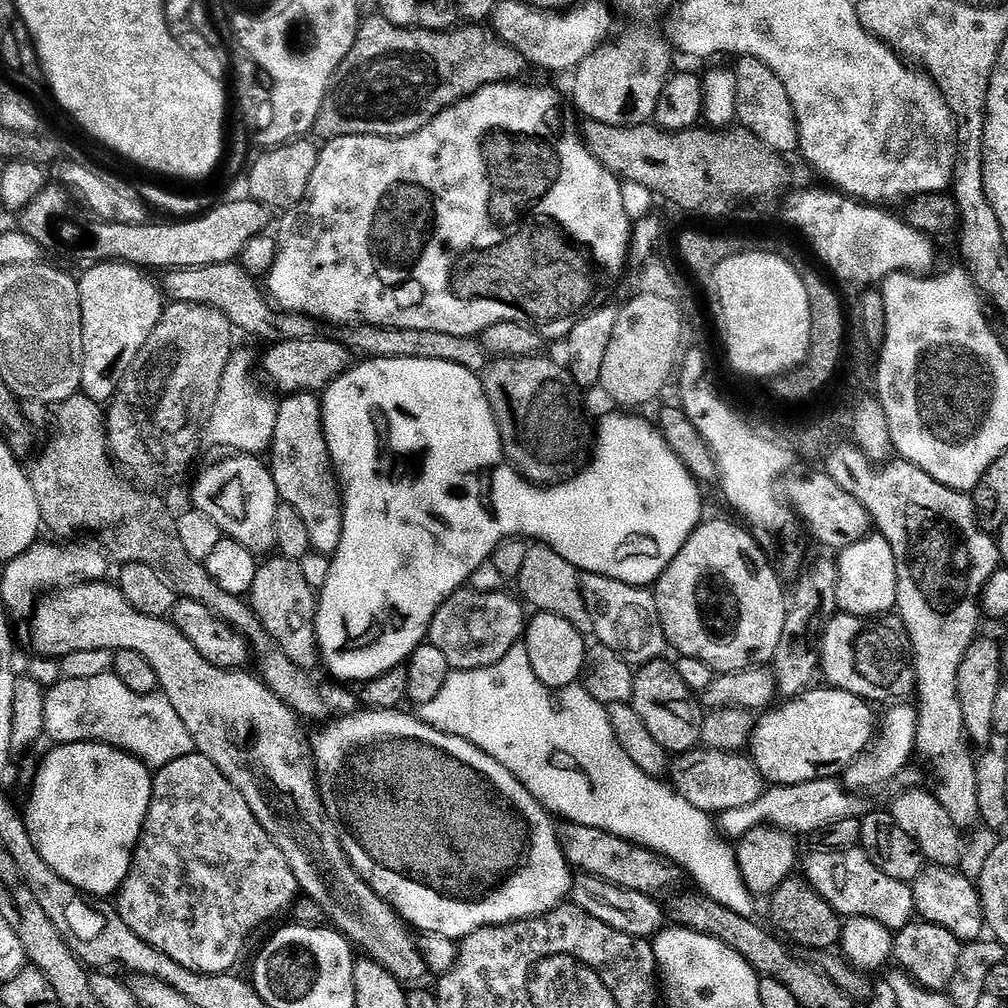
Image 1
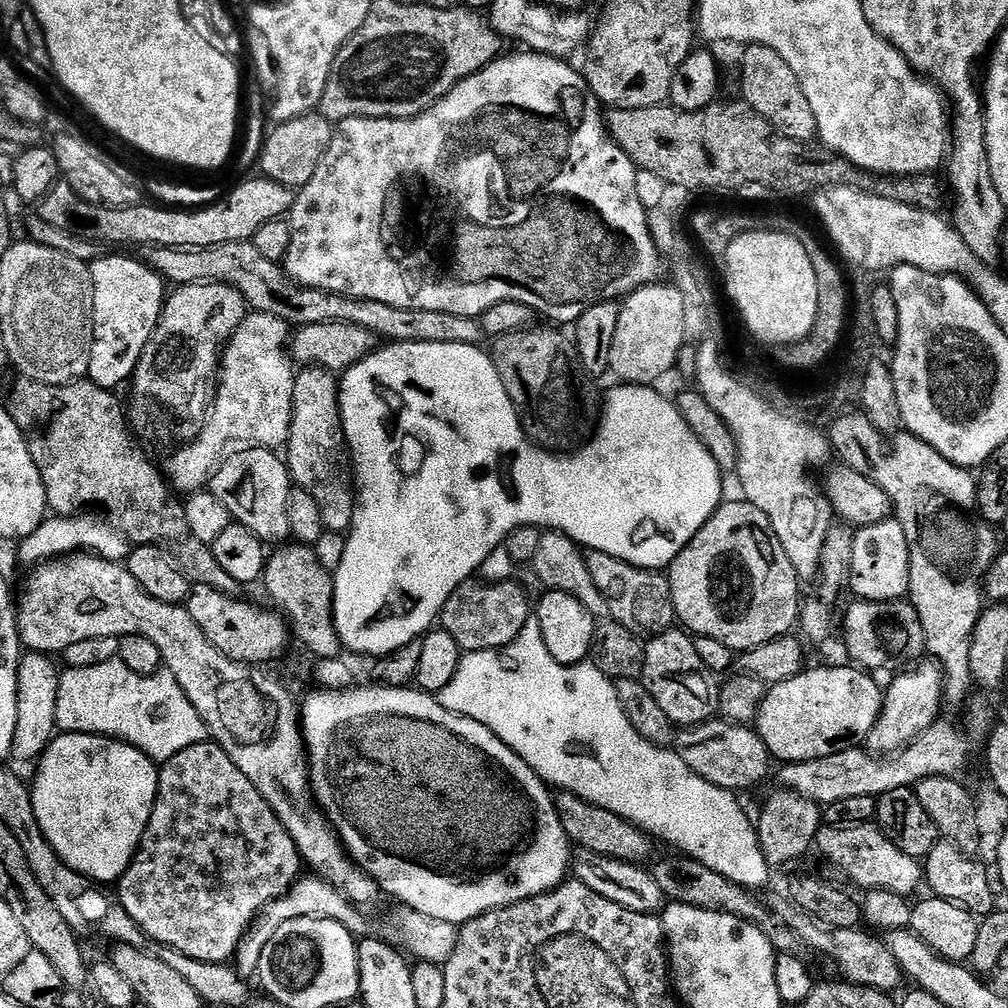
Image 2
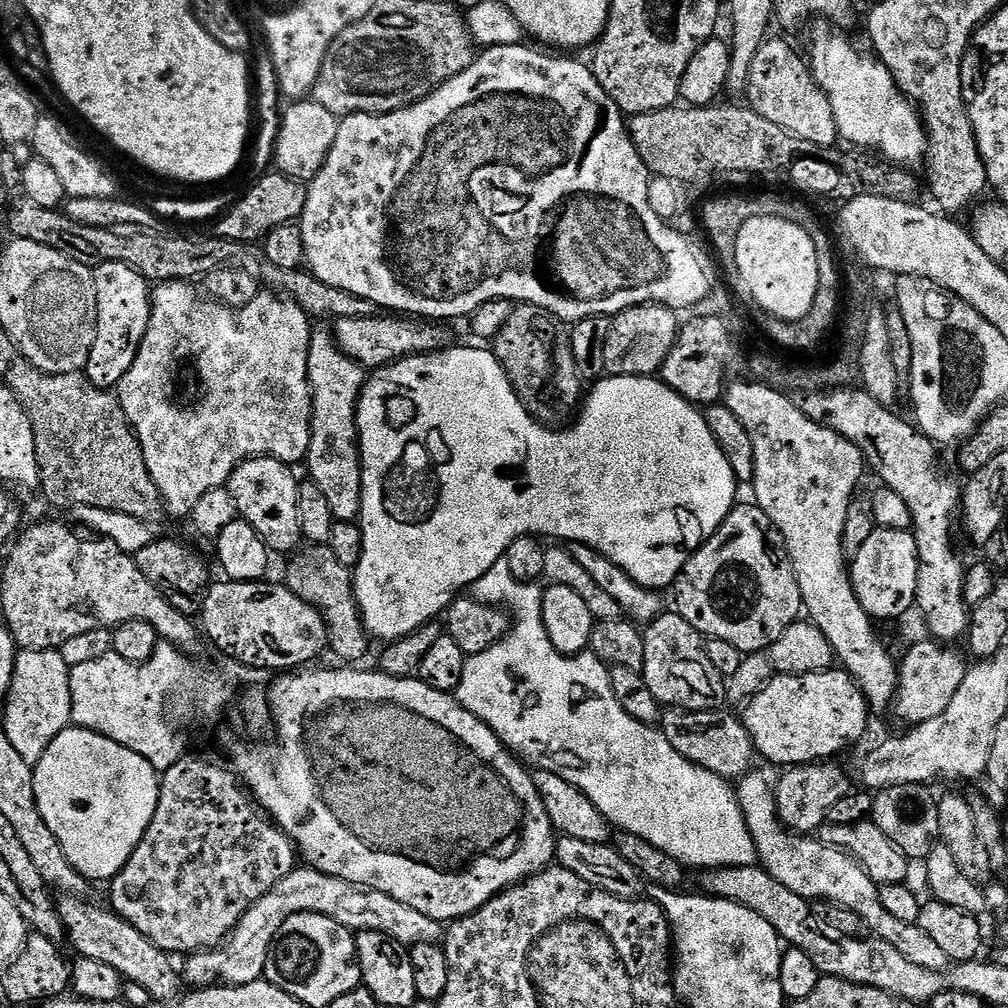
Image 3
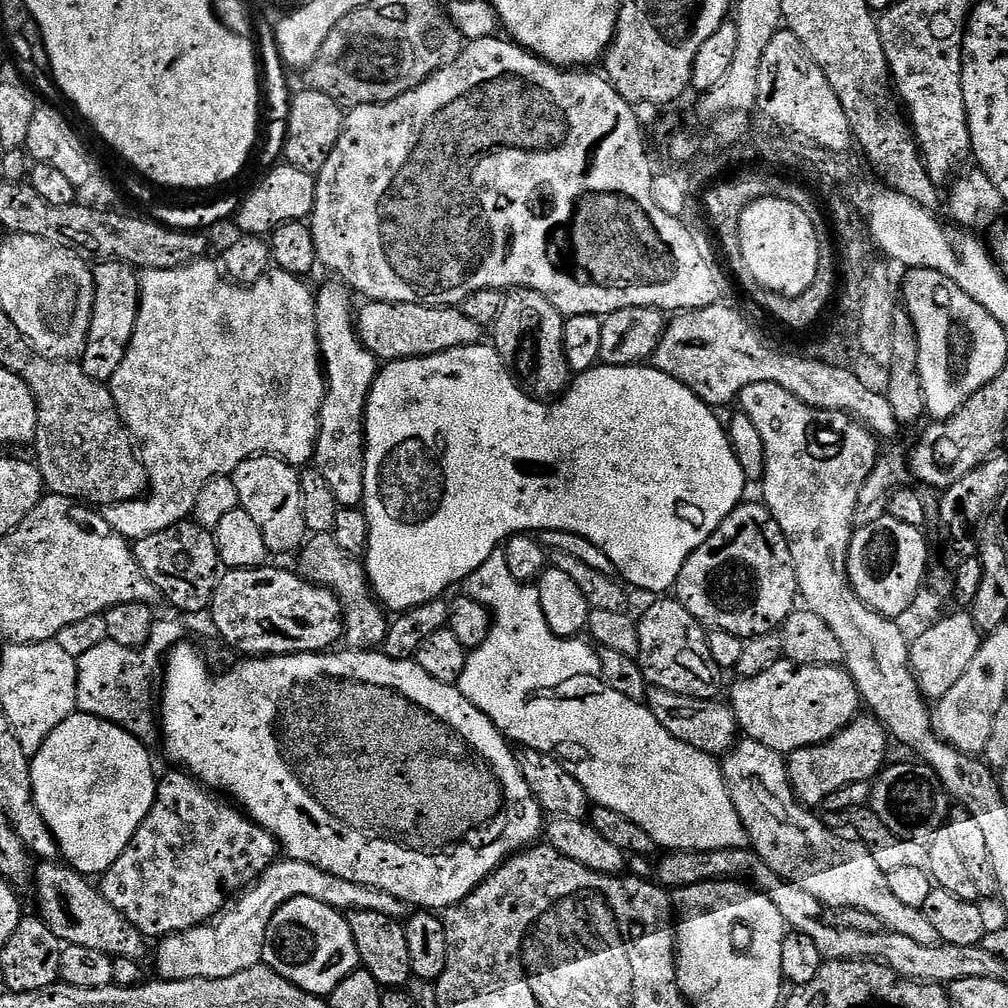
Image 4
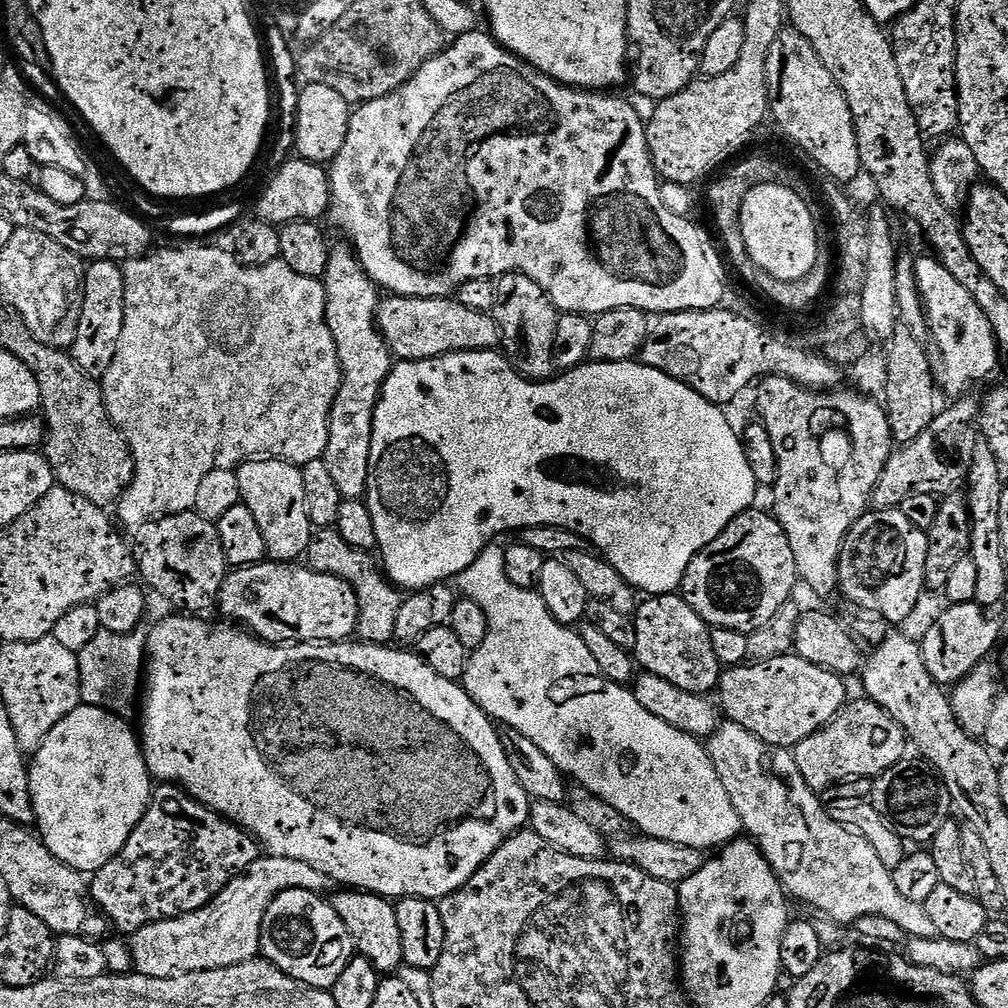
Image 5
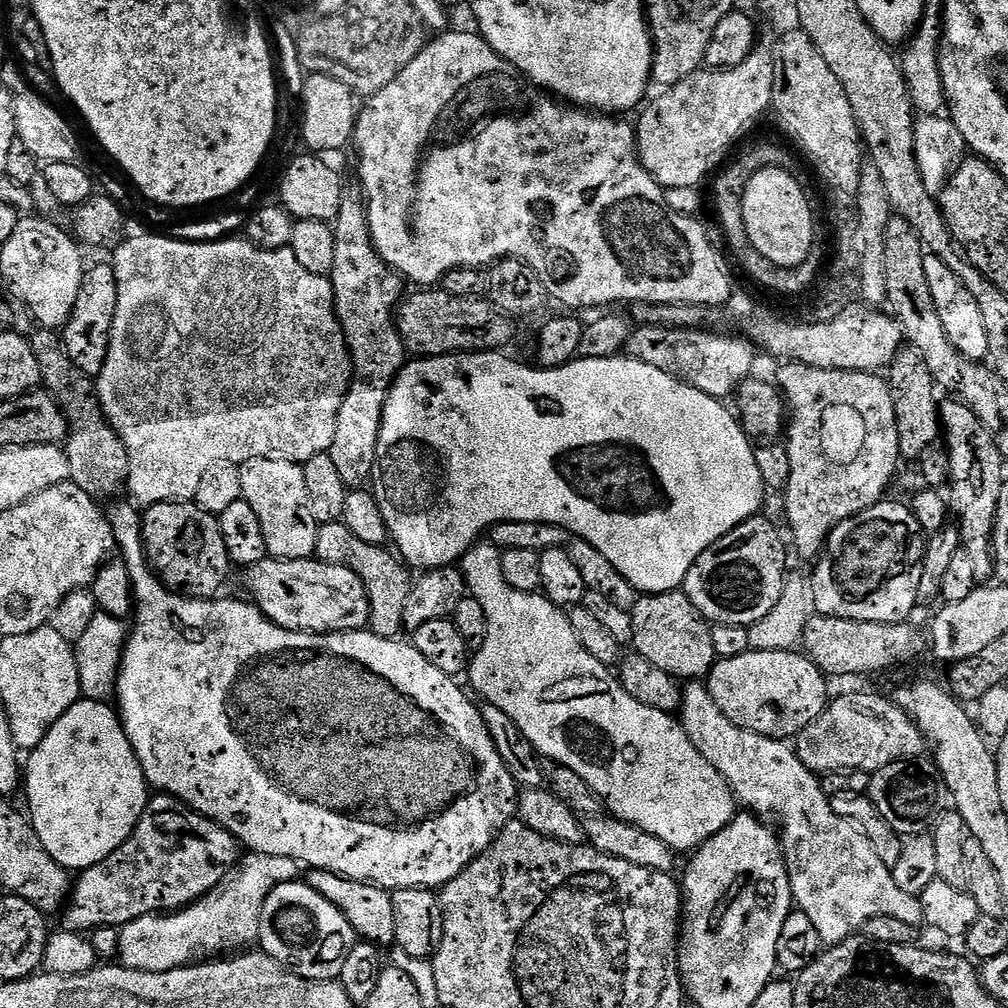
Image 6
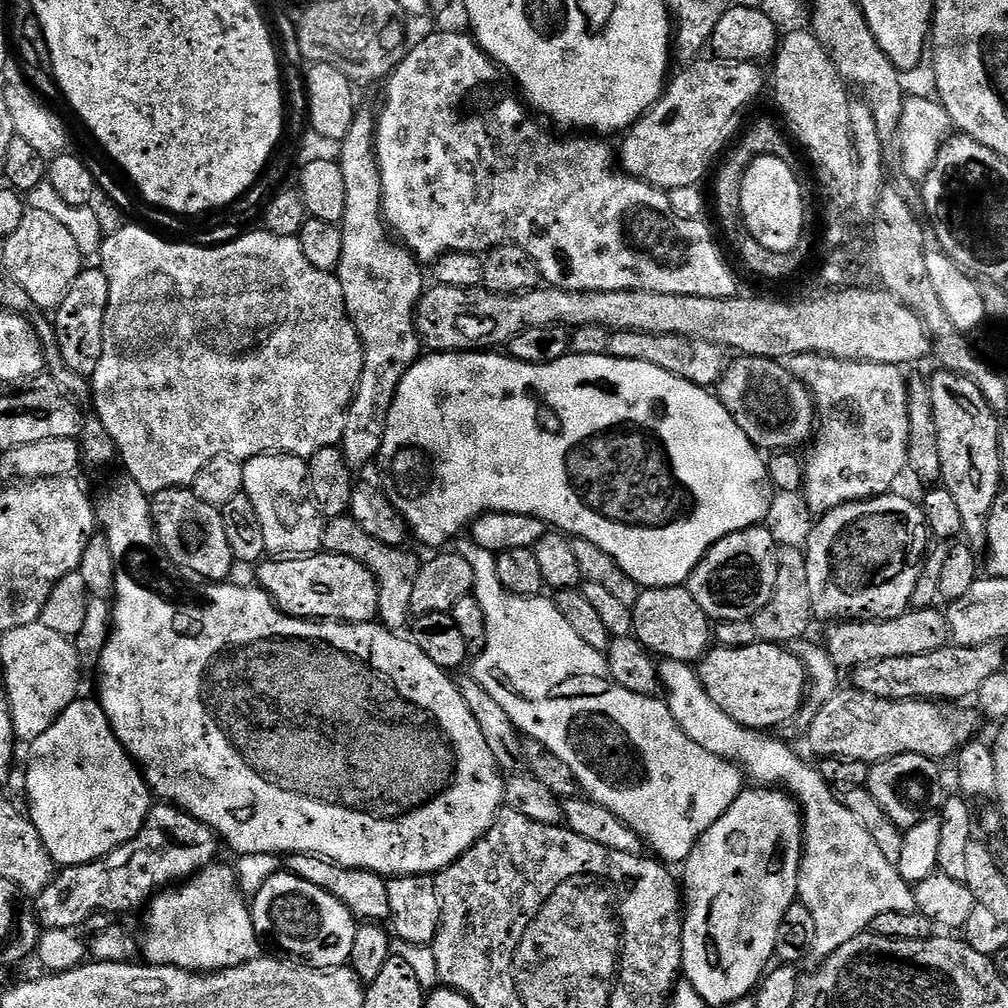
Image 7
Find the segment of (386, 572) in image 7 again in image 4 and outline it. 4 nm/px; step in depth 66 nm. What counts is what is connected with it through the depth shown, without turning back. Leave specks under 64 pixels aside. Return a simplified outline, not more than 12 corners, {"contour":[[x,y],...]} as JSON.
{"contour":[[326,532],[298,549],[299,575],[340,604],[342,640],[381,647],[390,625],[361,561]]}

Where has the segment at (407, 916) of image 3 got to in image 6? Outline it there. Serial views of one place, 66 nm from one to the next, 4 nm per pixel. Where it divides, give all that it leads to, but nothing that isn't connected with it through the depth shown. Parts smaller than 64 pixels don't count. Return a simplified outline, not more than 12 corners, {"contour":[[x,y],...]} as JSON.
{"contour":[[247,853],[215,888],[117,933],[119,965],[164,973],[253,943],[270,890],[297,879]]}

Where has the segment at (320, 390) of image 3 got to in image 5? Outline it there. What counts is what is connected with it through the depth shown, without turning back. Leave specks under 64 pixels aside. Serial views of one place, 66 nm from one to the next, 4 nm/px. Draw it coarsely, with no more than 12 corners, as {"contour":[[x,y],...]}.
{"contour":[[347,243],[322,277],[340,363],[326,470],[368,491],[372,414],[394,357]]}

